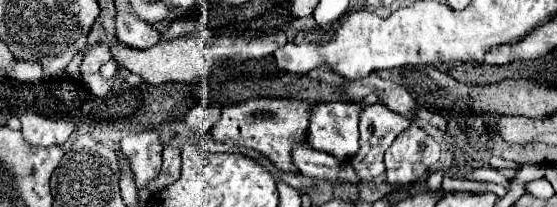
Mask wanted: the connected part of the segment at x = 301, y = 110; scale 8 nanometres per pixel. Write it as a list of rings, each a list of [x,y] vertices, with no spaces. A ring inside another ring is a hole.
[[[258,97],[250,101],[240,101],[240,103],[230,103],[222,107],[222,117],[220,121],[208,131],[210,139],[214,141],[224,141],[230,145],[244,145],[266,159],[270,159],[282,173],[300,173],[294,163],[292,163],[292,147],[296,143],[306,143],[306,133],[308,133],[308,119],[310,119],[310,101],[300,101],[300,99],[268,99],[268,97]]]

